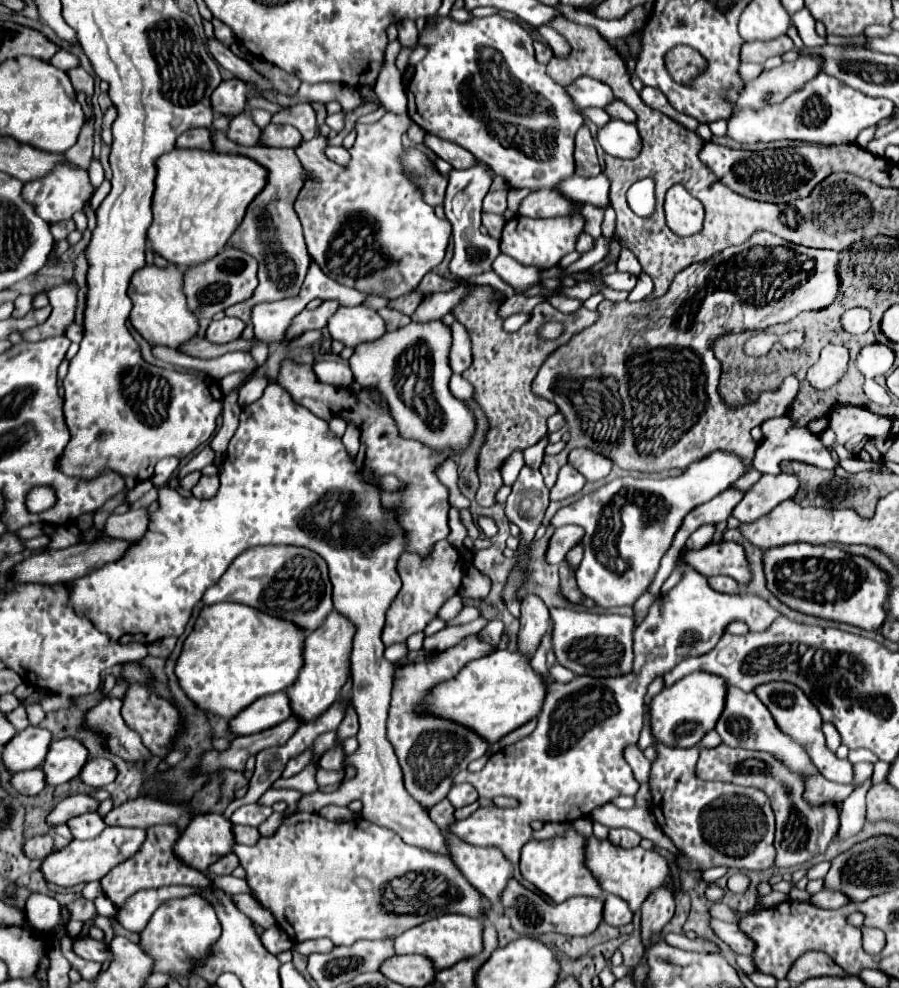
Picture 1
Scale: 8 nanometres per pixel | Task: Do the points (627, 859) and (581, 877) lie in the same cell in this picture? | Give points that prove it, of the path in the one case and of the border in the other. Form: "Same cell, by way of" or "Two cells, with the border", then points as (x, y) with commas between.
Two cells, with the border (587, 837), (586, 867), (599, 880), (600, 887), (604, 890), (605, 894)

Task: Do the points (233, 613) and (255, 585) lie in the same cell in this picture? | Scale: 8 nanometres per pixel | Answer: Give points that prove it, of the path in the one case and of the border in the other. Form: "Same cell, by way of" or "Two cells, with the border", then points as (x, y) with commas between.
Two cells, with the border (205, 605), (210, 606), (221, 602), (245, 604), (245, 606), (256, 608), (269, 616), (292, 622), (306, 633)

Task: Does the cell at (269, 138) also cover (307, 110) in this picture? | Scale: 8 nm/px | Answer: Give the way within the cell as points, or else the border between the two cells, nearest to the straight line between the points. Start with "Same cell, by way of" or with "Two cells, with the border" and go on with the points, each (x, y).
Two cells, with the border (270, 123), (278, 125), (288, 124), (294, 126), (301, 133), (303, 141)

